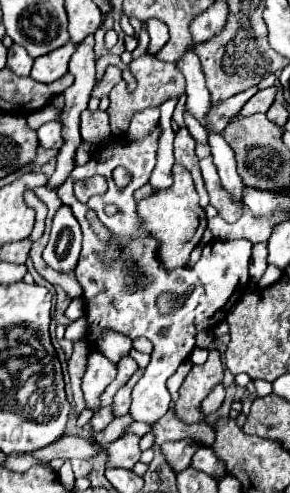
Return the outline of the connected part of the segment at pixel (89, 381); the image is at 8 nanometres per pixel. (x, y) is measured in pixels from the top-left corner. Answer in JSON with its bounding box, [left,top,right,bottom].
[82,350,116,410]

